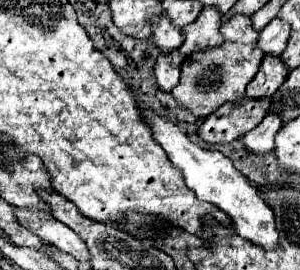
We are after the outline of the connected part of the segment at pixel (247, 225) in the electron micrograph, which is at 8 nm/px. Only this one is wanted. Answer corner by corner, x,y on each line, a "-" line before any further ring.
143,113
143,115
155,131
155,141
165,149
173,167
177,167
183,173
185,183
191,185
191,191
197,195
197,199
209,201
209,203
217,205
221,211
225,211
233,221
235,233
241,235
243,239
263,247
265,251
277,249
279,231
275,229
275,213
273,213
271,205
261,197
259,189
253,187
249,183
249,179
233,167
233,161
219,151
193,145
189,141
187,133
181,127
177,127
175,123
167,121
155,113

